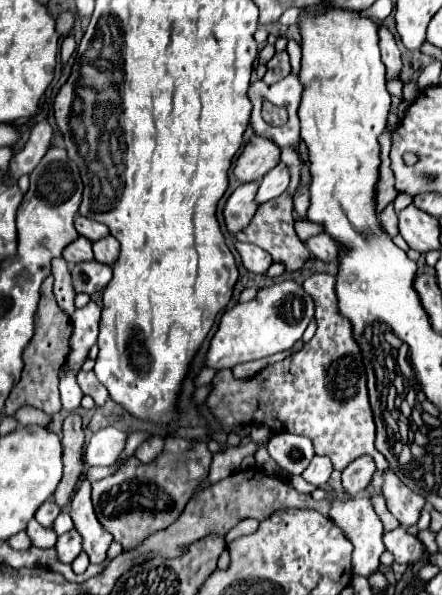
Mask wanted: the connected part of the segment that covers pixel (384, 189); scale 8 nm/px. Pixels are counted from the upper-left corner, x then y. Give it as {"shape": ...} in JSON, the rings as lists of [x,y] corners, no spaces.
{"shape":[[[383,131],[383,137],[379,137],[381,143],[381,167],[379,167],[379,189],[377,189],[377,209],[381,211],[387,203],[391,203],[397,197],[397,189],[395,189],[395,175],[391,173],[391,159],[389,159],[389,151],[391,151],[391,135],[389,131]]]}

